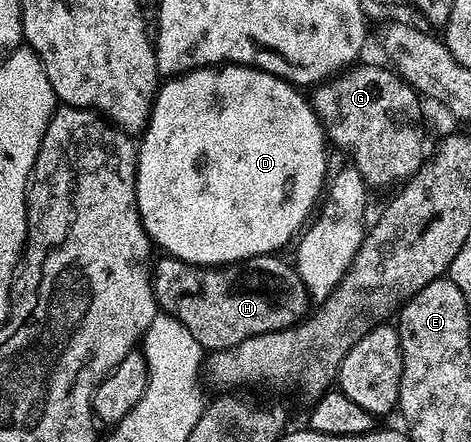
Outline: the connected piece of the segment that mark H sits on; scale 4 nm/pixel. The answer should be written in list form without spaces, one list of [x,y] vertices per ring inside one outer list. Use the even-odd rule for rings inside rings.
[[[167,254],[161,255],[152,266],[152,289],[159,311],[178,318],[178,322],[182,322],[182,326],[186,326],[186,330],[190,330],[190,334],[194,334],[194,338],[198,338],[198,342],[206,350],[233,348],[238,342],[251,336],[289,328],[305,315],[304,307],[310,304],[310,297],[295,267],[289,261],[287,264],[286,261],[279,260],[280,258],[276,254],[255,256],[249,260],[241,260],[239,264],[214,269],[187,264]]]

